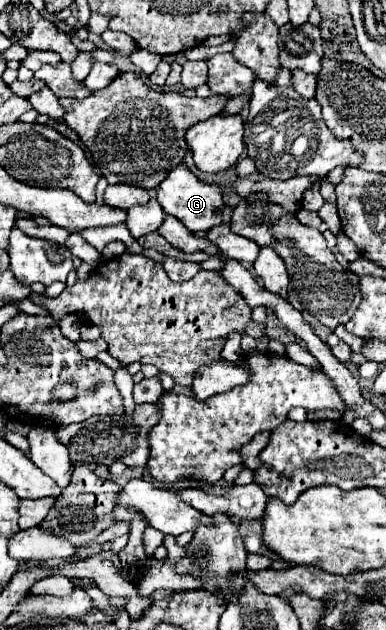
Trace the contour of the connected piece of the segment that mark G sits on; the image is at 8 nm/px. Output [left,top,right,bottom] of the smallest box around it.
[156,164,222,230]

